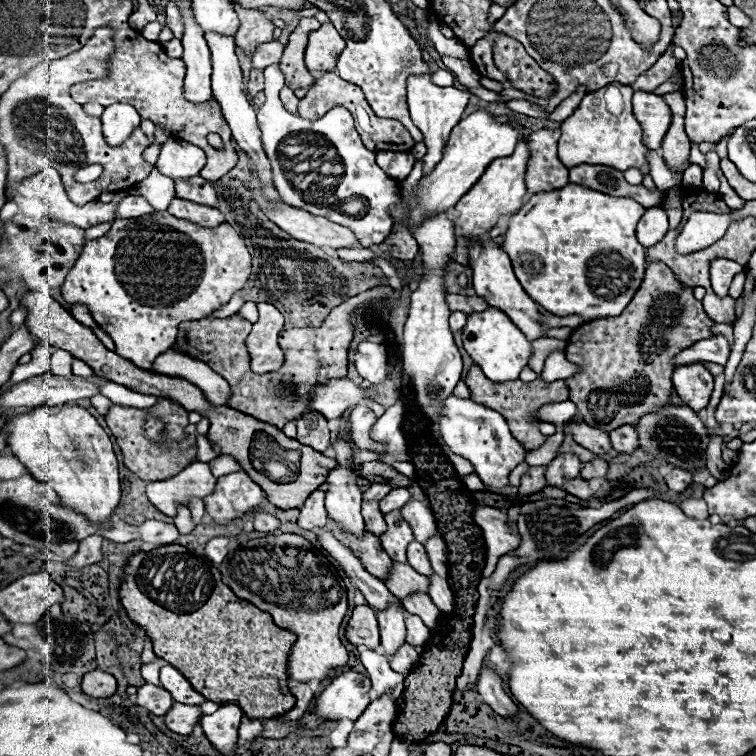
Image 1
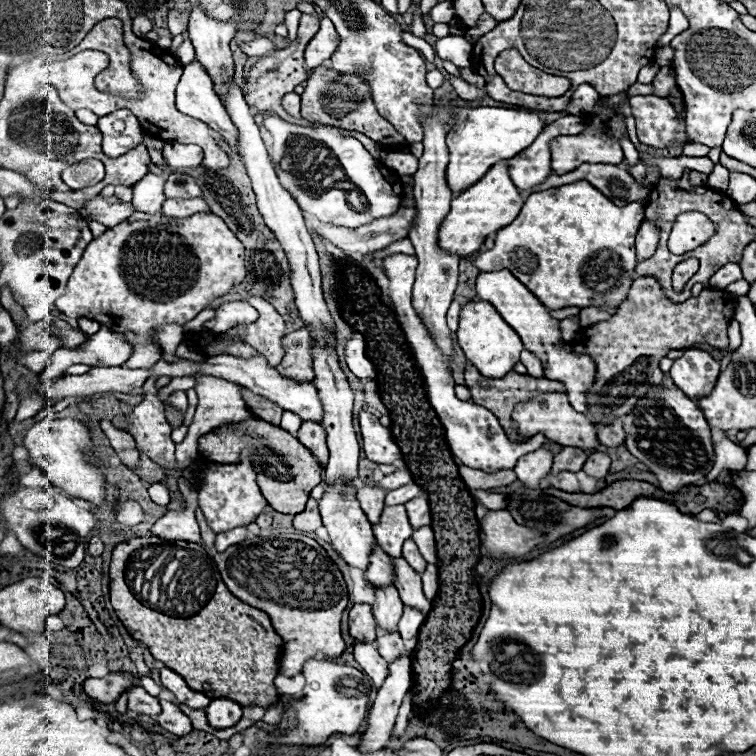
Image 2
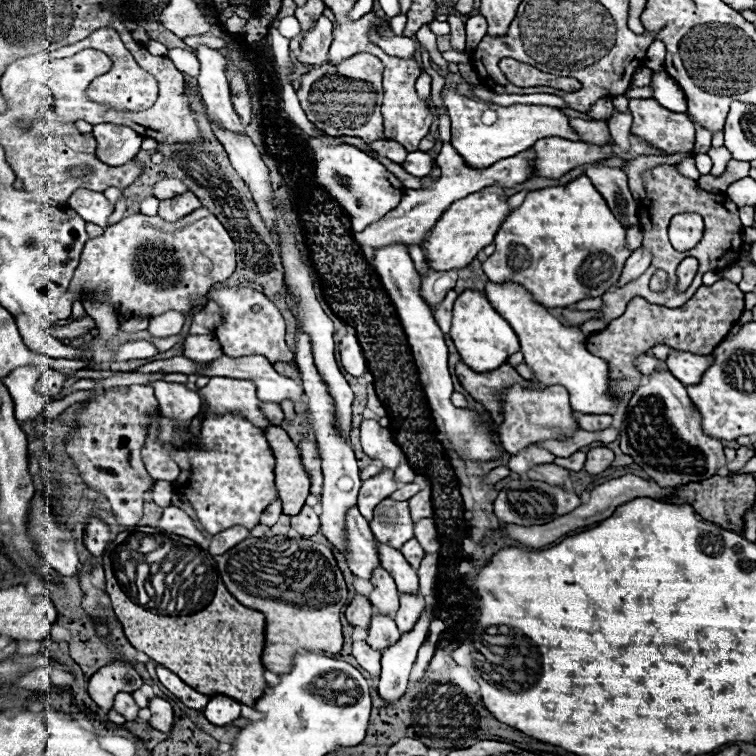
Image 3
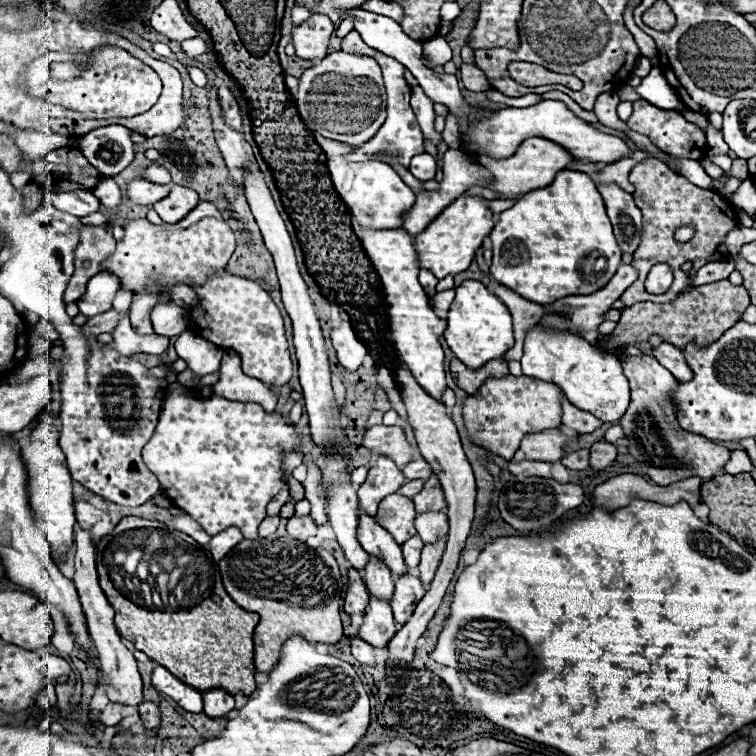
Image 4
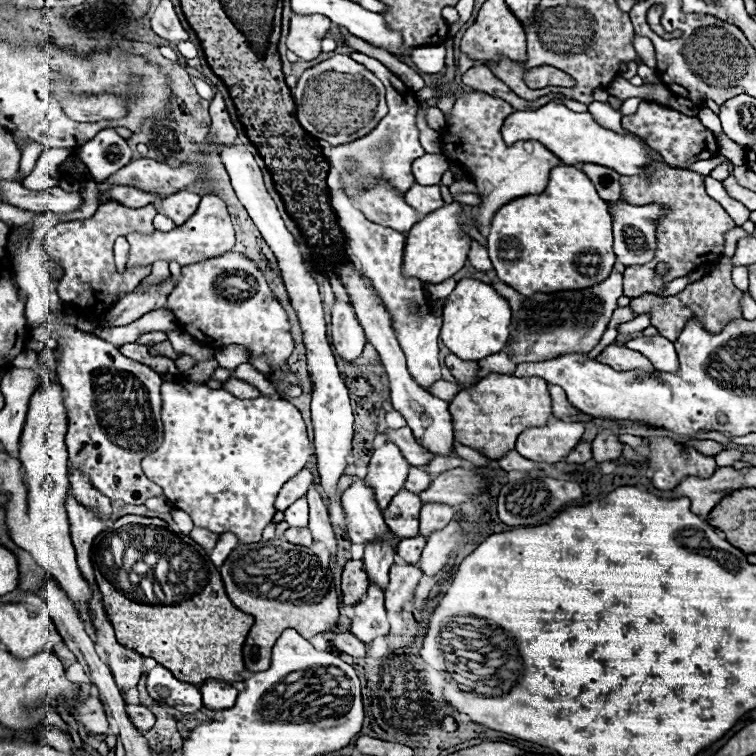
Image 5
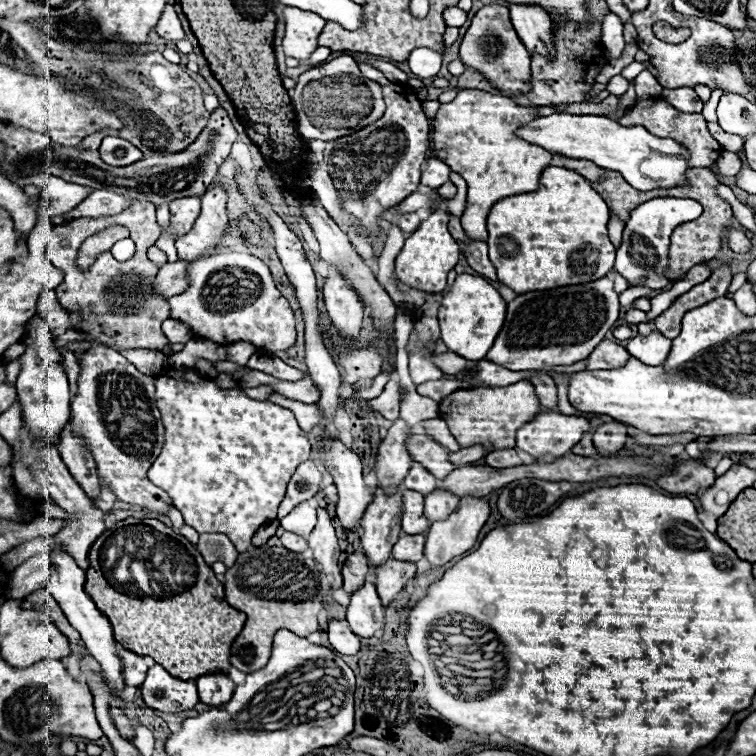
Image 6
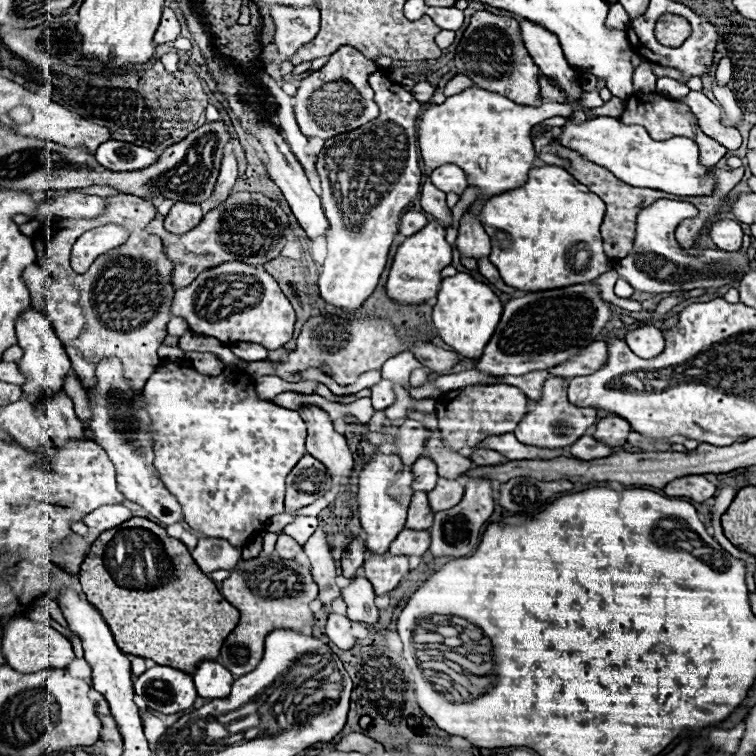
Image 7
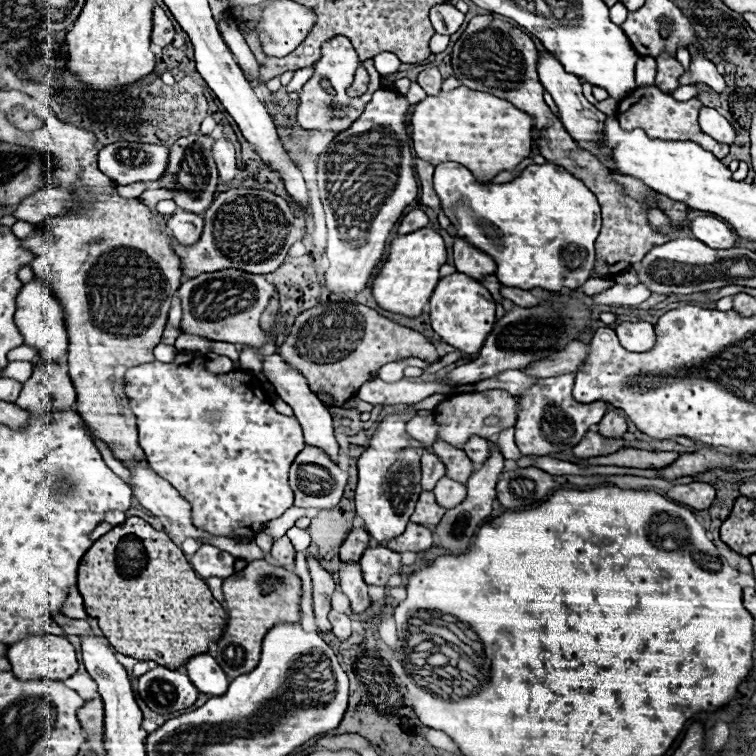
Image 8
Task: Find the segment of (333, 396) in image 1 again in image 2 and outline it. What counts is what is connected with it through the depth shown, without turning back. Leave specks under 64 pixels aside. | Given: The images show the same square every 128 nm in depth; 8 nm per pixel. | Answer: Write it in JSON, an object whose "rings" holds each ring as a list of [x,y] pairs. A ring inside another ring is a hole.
{"rings":[[[220,354],[220,356],[212,356],[212,358],[206,358],[204,362],[190,362],[190,360],[180,360],[180,362],[174,362],[174,364],[168,364],[164,360],[156,362],[154,364],[154,374],[156,376],[170,376],[170,378],[176,378],[176,376],[192,376],[196,372],[202,372],[202,374],[212,374],[212,376],[218,376],[218,378],[224,378],[224,380],[230,380],[230,382],[236,382],[240,386],[246,386],[250,388],[254,394],[260,394],[272,402],[276,402],[280,408],[284,410],[290,410],[294,414],[298,414],[302,420],[316,420],[320,422],[322,416],[324,416],[324,404],[318,396],[318,390],[314,386],[314,382],[304,382],[304,384],[298,384],[298,382],[292,382],[288,378],[282,378],[274,368],[270,368],[266,364],[266,360],[262,356],[254,356],[254,358],[236,358],[236,356],[228,356],[228,354]]]}

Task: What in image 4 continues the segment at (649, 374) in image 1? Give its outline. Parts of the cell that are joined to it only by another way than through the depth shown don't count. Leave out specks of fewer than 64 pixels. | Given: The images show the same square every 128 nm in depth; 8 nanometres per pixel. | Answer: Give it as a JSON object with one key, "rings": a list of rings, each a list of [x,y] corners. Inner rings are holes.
{"rings":[[[728,280],[704,284],[704,286],[692,286],[680,294],[670,304],[654,304],[654,302],[636,302],[630,308],[622,310],[622,318],[618,320],[618,326],[612,334],[602,336],[602,340],[596,344],[598,350],[610,354],[620,354],[628,346],[636,346],[640,342],[648,342],[652,334],[660,336],[664,342],[684,350],[688,344],[696,346],[708,346],[716,342],[728,328],[732,328],[748,308],[750,298],[748,292],[742,286],[734,286]]]}

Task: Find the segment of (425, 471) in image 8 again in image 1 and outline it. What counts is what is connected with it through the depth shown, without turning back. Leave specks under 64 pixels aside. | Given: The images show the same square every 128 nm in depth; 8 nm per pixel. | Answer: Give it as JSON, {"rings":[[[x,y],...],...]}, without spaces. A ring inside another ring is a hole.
{"rings":[[[394,488],[388,496],[380,500],[380,510],[382,514],[388,514],[392,510],[400,510],[406,502],[410,502],[410,490],[408,488]]]}

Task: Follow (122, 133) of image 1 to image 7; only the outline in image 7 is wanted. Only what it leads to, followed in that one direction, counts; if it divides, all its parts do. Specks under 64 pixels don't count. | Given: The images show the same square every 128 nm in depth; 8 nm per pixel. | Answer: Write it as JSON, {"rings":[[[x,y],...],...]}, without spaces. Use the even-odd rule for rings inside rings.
{"rings":[[[120,140],[102,142],[96,150],[96,160],[104,168],[114,170],[114,172],[140,170],[140,168],[146,168],[152,162],[156,162],[156,158],[158,158],[156,152],[130,144],[130,142],[120,142]]]}

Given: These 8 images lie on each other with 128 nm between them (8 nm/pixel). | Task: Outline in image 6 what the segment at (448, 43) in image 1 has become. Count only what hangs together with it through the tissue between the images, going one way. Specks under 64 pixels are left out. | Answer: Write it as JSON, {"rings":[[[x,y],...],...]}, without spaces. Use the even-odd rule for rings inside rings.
{"rings":[[[416,48],[416,50],[412,50],[408,64],[416,78],[420,78],[420,80],[432,78],[438,74],[438,70],[442,66],[442,54],[428,50],[428,48]]]}

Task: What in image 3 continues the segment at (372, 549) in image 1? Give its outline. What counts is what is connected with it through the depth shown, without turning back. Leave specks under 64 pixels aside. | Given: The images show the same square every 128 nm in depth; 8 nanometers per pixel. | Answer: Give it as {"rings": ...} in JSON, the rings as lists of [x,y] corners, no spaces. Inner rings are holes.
{"rings":[[[298,328],[298,336],[296,336],[296,364],[300,368],[302,374],[302,382],[304,382],[304,392],[308,396],[308,406],[310,406],[310,416],[312,416],[312,428],[314,428],[314,436],[322,454],[322,470],[324,470],[324,490],[322,490],[322,512],[320,512],[320,520],[322,520],[322,534],[328,538],[328,542],[340,550],[342,554],[346,554],[346,514],[350,508],[356,506],[356,498],[358,498],[358,490],[360,490],[360,478],[358,478],[358,466],[356,466],[356,458],[354,458],[354,450],[352,446],[336,432],[334,428],[334,416],[332,416],[332,398],[328,394],[326,384],[322,382],[316,366],[314,366],[314,356],[312,356],[312,344],[308,334],[304,334]]]}

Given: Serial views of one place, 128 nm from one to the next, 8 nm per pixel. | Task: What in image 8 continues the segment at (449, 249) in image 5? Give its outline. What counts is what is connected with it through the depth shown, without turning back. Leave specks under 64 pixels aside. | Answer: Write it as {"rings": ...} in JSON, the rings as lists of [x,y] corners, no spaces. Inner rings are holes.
{"rings":[[[420,228],[406,236],[398,236],[392,240],[388,260],[372,284],[378,306],[404,316],[418,316],[440,280],[438,270],[442,264],[446,264],[446,246],[434,228]]]}

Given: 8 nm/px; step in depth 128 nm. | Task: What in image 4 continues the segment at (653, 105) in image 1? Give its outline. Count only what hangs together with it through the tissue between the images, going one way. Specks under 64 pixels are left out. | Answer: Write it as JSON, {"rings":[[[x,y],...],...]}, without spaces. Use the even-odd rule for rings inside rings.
{"rings":[[[636,100],[634,102],[634,112],[628,120],[628,126],[636,132],[646,134],[662,152],[670,154],[670,156],[682,156],[682,158],[694,158],[700,160],[706,154],[706,136],[688,120],[684,120],[684,116],[676,110],[660,110],[656,106],[652,106],[650,102],[644,100]]]}

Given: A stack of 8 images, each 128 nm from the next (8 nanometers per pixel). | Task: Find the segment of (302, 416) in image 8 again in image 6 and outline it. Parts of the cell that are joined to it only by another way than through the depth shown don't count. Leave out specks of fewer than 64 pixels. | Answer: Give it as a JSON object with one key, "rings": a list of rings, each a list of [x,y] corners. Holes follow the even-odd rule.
{"rings":[[[320,440],[320,458],[324,462],[324,466],[330,470],[332,478],[334,478],[334,484],[338,488],[338,520],[342,522],[344,528],[348,530],[354,530],[360,528],[360,518],[364,516],[364,510],[368,508],[368,504],[372,502],[374,498],[374,488],[368,488],[366,482],[364,482],[364,476],[362,476],[362,466],[360,466],[360,458],[348,450],[340,440]]]}

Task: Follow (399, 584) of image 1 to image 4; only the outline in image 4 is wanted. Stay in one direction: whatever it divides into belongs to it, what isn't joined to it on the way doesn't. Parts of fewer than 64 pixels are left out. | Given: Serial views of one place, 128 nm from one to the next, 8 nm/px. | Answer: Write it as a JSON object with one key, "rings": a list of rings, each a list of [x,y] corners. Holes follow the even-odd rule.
{"rings":[[[322,454],[322,458],[318,458],[316,460],[316,464],[320,466],[320,470],[322,470],[322,474],[324,474],[324,484],[326,484],[326,488],[328,488],[328,498],[330,498],[330,502],[328,502],[328,506],[326,506],[326,512],[328,512],[328,520],[330,520],[330,524],[332,524],[332,528],[334,528],[334,534],[336,534],[336,540],[338,540],[338,544],[342,546],[342,550],[344,550],[344,554],[346,554],[346,558],[350,560],[350,564],[352,564],[352,568],[356,568],[356,570],[364,570],[364,566],[368,564],[368,558],[370,558],[370,554],[360,546],[360,542],[358,542],[358,498],[356,498],[356,490],[352,488],[352,484],[350,484],[350,478],[348,478],[348,474],[346,474],[346,464],[344,464],[346,460],[342,458],[342,456],[326,456],[326,454]]]}

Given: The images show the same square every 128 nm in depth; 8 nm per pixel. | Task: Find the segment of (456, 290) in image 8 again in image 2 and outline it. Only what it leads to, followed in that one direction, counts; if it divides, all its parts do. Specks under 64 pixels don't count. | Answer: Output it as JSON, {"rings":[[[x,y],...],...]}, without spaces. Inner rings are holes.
{"rings":[[[474,300],[462,306],[456,336],[466,358],[480,370],[482,376],[488,378],[504,378],[508,372],[512,372],[520,362],[520,352],[524,350],[520,336],[504,322],[504,318],[500,318],[500,314],[496,314],[496,308],[482,300]]]}

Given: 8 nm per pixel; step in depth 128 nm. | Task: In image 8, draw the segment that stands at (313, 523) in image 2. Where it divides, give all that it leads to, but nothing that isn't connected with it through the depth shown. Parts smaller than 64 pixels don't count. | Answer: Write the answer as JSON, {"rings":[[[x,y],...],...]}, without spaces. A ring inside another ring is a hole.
{"rings":[[[282,536],[282,538],[274,540],[274,546],[272,546],[272,552],[270,554],[272,554],[272,558],[276,558],[276,562],[280,566],[292,566],[294,564],[296,550],[292,548],[290,540],[286,536]]]}

